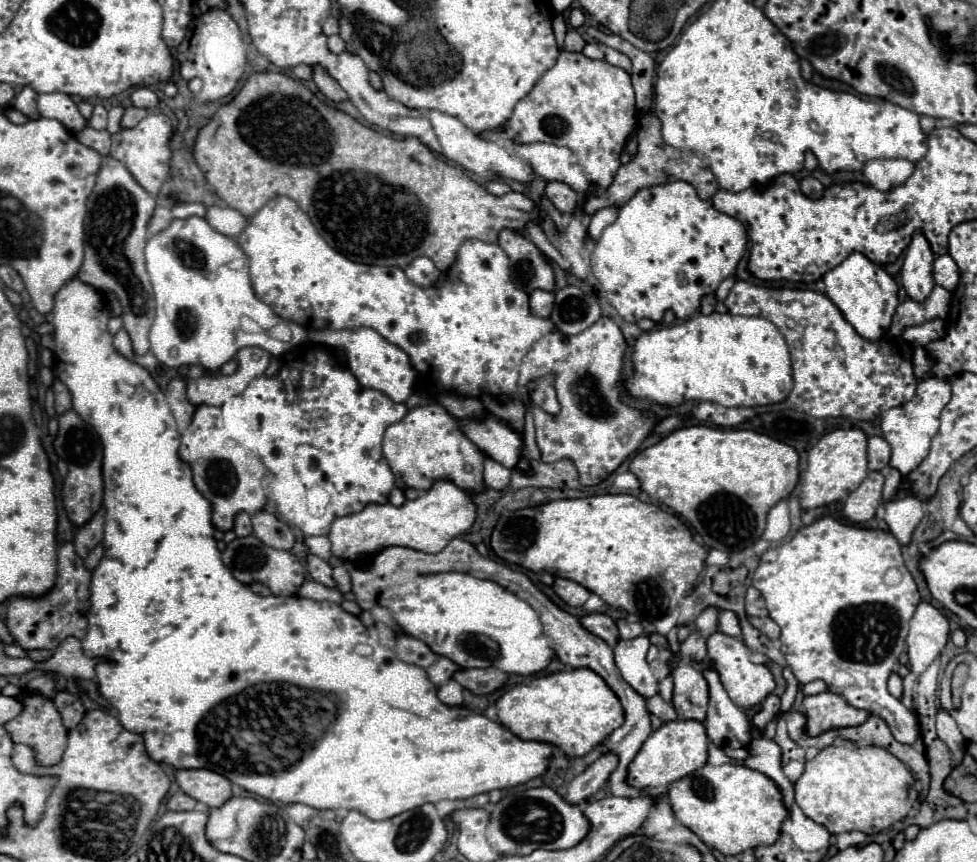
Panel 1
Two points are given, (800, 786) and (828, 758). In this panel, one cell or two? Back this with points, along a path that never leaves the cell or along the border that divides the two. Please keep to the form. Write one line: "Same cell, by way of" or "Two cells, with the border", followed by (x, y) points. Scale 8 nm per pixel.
Same cell, by way of (818, 790)

